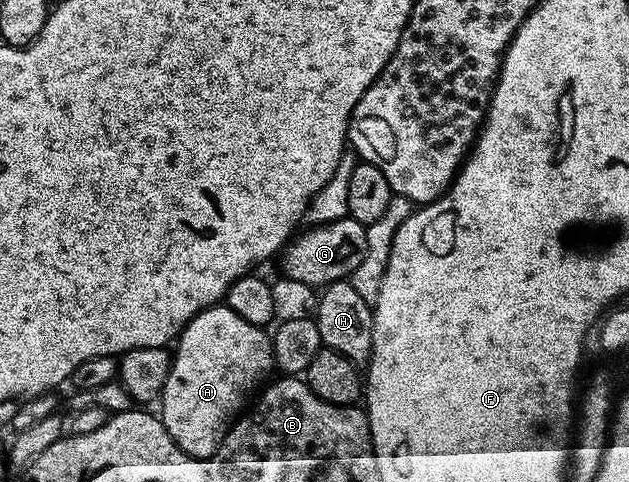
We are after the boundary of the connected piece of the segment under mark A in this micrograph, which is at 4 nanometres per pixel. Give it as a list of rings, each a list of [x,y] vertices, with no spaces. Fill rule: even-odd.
[[[226,304],[201,311],[183,329],[174,347],[169,380],[165,380],[161,395],[161,421],[172,440],[190,458],[213,457],[227,431],[244,413],[247,397],[256,393],[255,385],[275,366],[271,339],[272,335],[264,327],[241,320]]]

